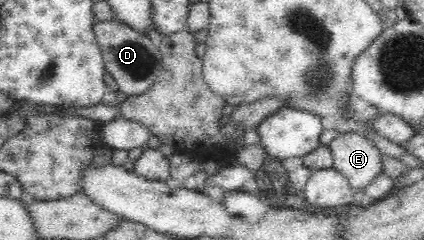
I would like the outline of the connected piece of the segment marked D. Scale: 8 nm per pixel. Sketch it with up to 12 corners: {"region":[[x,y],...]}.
{"region":[[95,20],[105,72],[138,96],[157,81],[162,56],[120,20]]}

